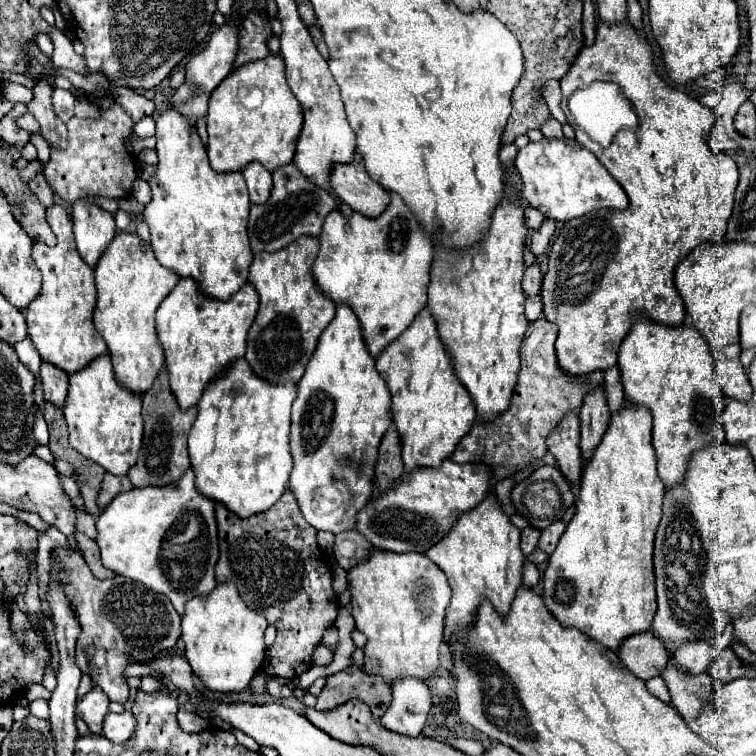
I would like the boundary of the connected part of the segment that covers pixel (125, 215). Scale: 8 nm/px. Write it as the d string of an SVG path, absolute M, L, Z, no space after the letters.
M119 210L117 214L115 214L115 222L117 222L117 228L119 228L119 232L133 232L133 220L131 220L131 214L129 212L125 212L125 210Z

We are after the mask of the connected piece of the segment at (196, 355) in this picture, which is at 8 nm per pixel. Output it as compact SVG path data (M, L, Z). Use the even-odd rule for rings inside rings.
M181 278L173 292L161 302L155 320L157 336L165 350L171 390L181 408L197 404L207 382L245 354L245 332L249 332L249 324L253 324L259 304L255 292L253 284L245 282L237 294L221 302L205 296L193 278Z

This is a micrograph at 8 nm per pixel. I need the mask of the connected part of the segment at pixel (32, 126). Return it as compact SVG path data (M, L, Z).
M23 114L23 116L17 116L15 118L15 122L17 122L17 126L19 128L23 128L23 130L27 130L27 132L35 132L37 134L37 120L33 120L33 114Z

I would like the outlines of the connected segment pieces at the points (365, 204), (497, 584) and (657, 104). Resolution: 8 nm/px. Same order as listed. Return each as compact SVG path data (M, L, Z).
M361 156L349 164L333 164L329 186L345 204L367 218L377 218L389 204L387 190L371 180Z
M491 492L477 508L463 512L457 518L449 536L425 552L447 574L451 586L451 604L445 614L445 640L449 640L453 628L473 622L481 598L489 598L501 616L509 612L515 590L521 586L521 566L525 562L519 548L519 534L521 530L511 524L497 494Z
M599 20L595 42L581 50L581 56L561 80L561 108L567 116L567 98L577 88L585 88L595 80L615 82L621 86L625 98L631 102L635 114L639 116L639 126L635 130L621 130L607 148L601 148L597 142L587 138L583 130L575 130L577 142L591 150L601 160L601 164L605 164L605 168L621 182L631 204L627 210L593 210L583 218L565 222L549 252L549 270L543 276L541 290L543 314L547 320L559 326L555 350L559 366L569 374L587 374L615 366L619 346L631 326L631 314L637 310L645 312L651 320L661 324L677 326L683 322L683 300L673 284L675 268L697 244L717 238L717 234L725 232L739 180L733 156L713 154L709 148L709 132L713 126L711 108L669 86L657 74L653 64L653 48L627 20L619 24Z

